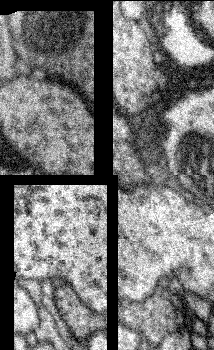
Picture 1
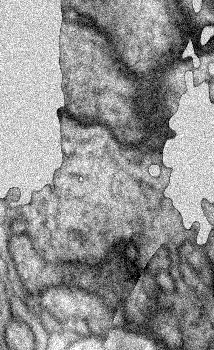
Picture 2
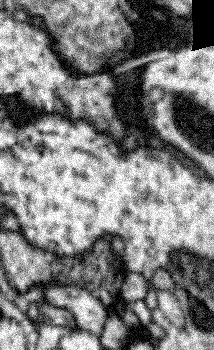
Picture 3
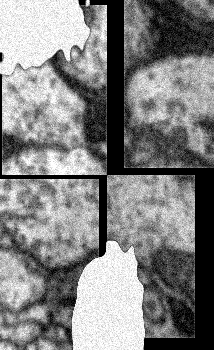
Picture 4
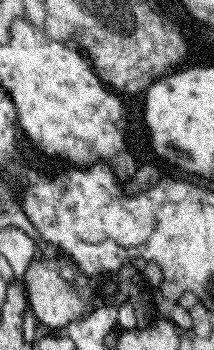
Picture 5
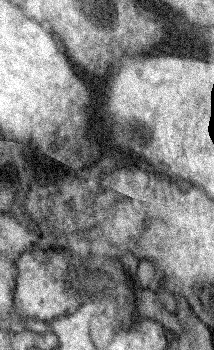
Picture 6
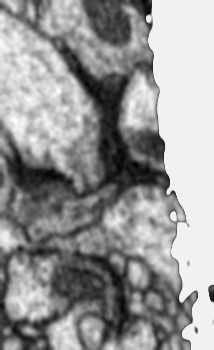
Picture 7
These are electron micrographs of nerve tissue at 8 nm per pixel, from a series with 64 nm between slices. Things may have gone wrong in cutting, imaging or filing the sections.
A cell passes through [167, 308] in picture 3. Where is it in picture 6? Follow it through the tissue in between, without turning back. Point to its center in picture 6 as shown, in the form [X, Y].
[184, 310]

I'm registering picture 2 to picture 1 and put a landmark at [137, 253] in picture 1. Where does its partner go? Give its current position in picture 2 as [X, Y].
[98, 219]

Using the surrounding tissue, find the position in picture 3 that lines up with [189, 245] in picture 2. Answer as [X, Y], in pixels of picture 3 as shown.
[163, 270]

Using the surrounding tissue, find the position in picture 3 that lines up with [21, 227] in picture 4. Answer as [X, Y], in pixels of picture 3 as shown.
[29, 207]

